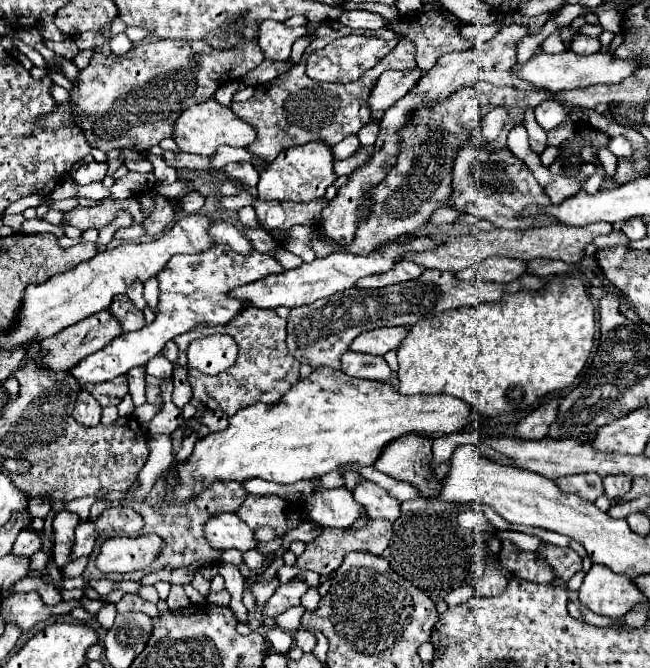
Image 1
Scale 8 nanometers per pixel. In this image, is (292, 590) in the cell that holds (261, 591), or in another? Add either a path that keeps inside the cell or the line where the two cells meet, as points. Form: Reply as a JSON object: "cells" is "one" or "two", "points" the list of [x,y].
{"cells":"two","points":[[260,609],[266,605],[266,602],[275,594],[276,588],[279,588],[280,585]]}

